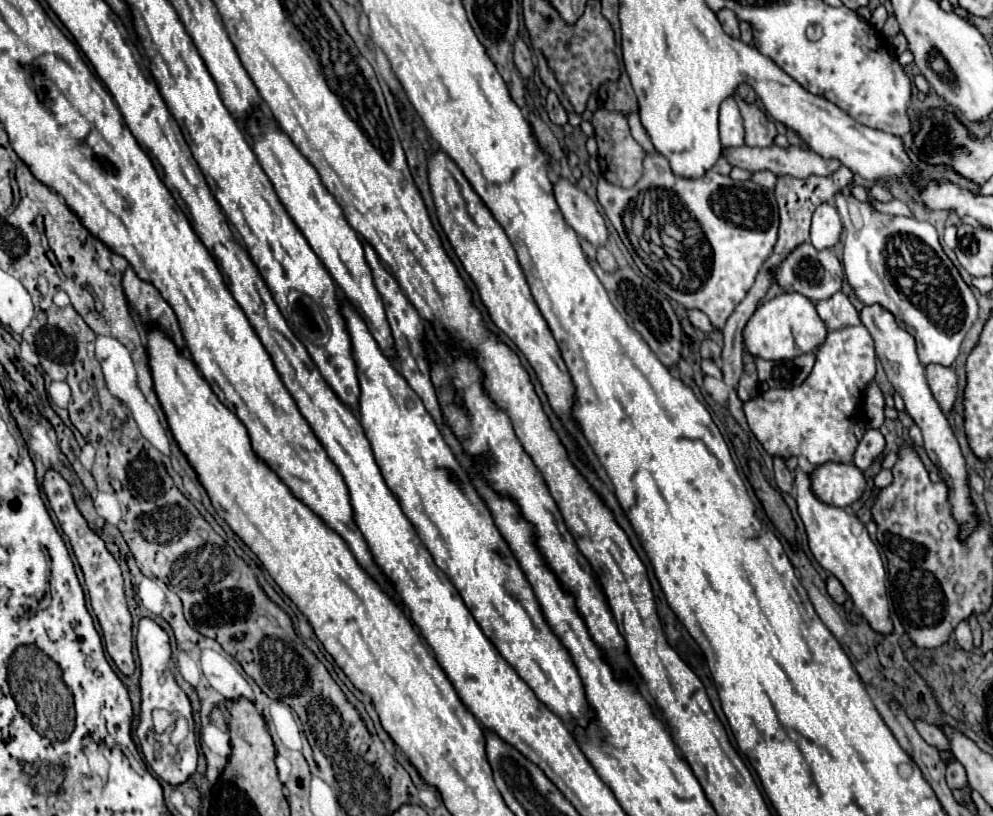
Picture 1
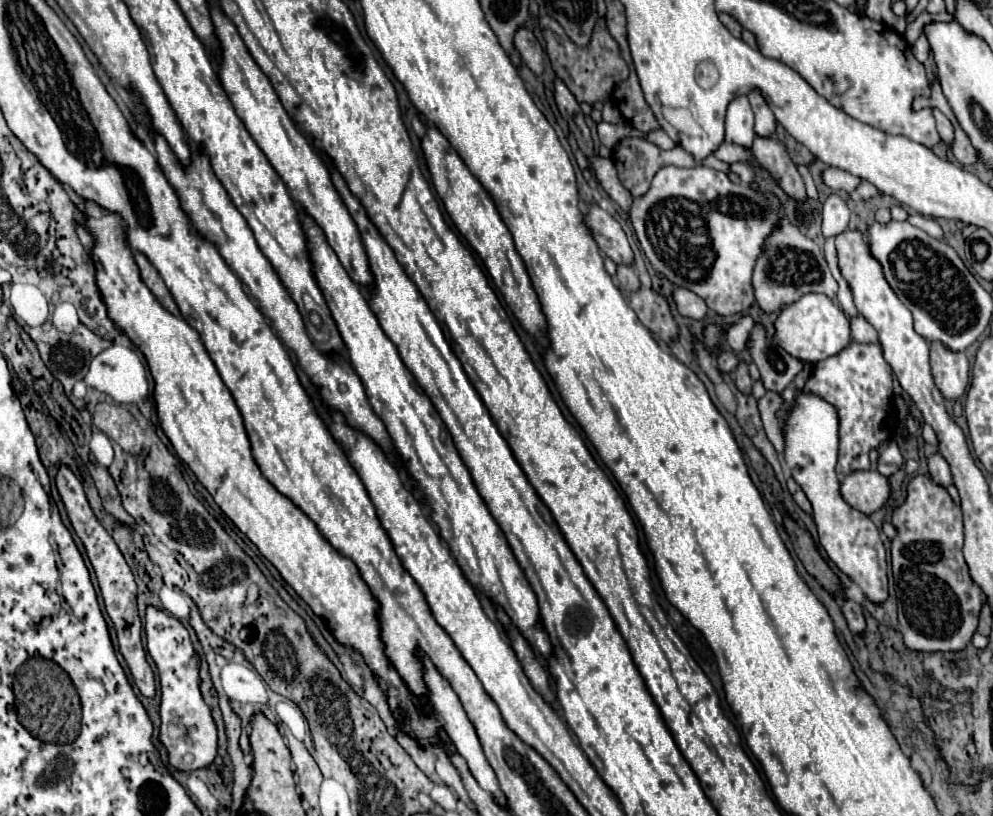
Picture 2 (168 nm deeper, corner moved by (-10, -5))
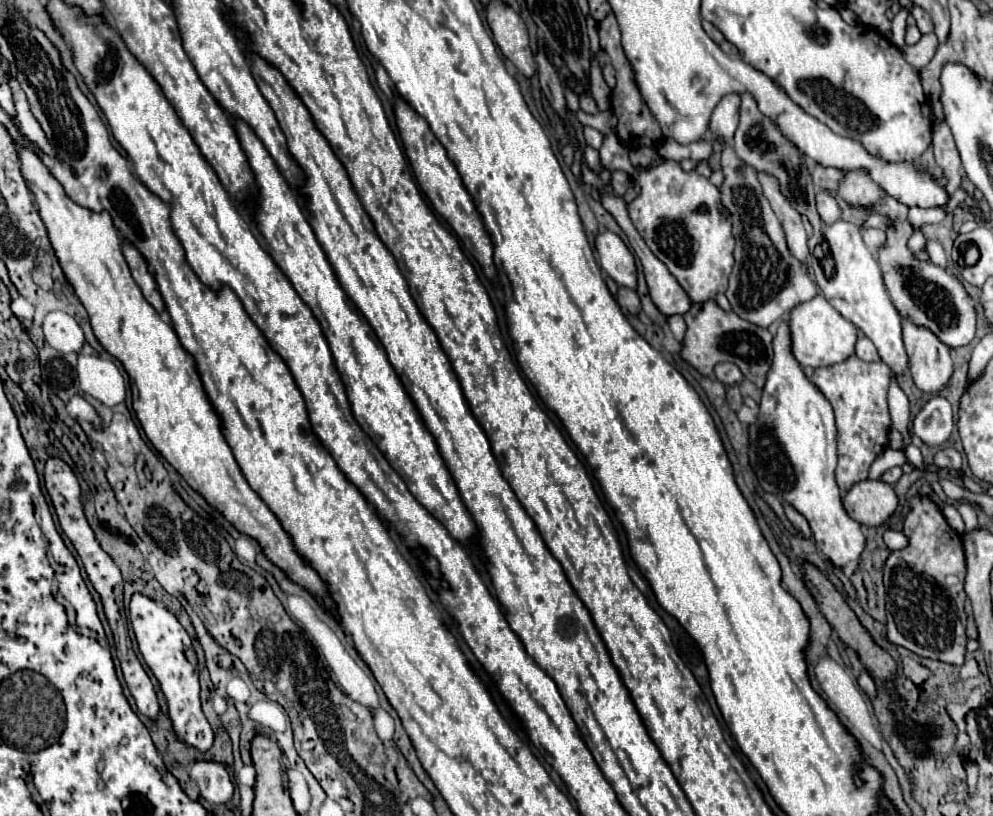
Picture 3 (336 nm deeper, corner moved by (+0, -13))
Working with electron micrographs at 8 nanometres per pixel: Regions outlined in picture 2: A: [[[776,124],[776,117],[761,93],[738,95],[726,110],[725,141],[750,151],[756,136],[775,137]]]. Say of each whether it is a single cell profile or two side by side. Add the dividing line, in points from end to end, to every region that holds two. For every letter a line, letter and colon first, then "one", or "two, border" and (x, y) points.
A: two, border (747, 96), (754, 115), (753, 131), (757, 135)

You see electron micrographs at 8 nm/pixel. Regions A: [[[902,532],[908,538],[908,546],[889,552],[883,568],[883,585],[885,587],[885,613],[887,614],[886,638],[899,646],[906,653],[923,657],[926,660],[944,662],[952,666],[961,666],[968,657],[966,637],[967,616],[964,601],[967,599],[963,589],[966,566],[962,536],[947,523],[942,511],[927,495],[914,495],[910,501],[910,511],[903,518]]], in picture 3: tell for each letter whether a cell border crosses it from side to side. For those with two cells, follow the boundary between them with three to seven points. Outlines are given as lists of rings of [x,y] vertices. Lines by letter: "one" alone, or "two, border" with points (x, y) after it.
A: one

